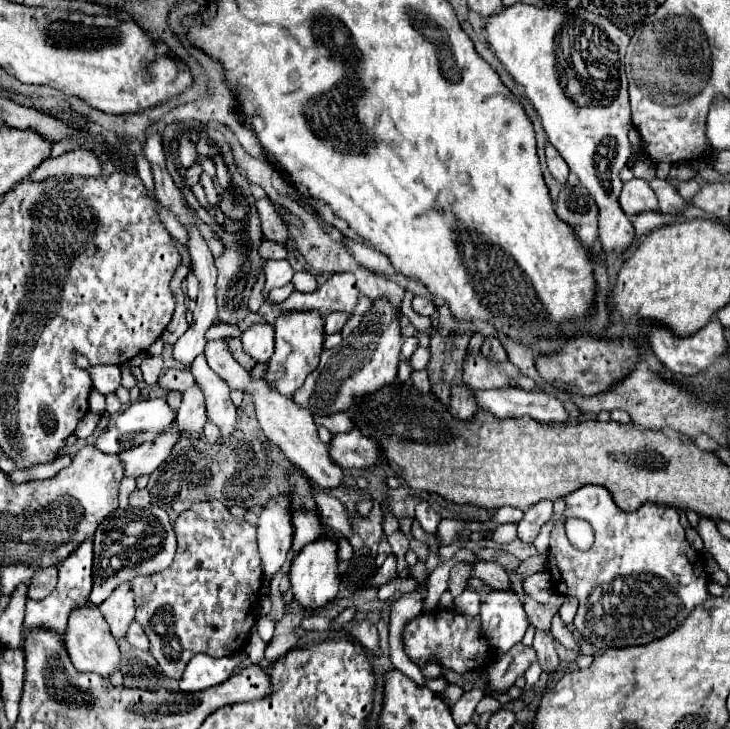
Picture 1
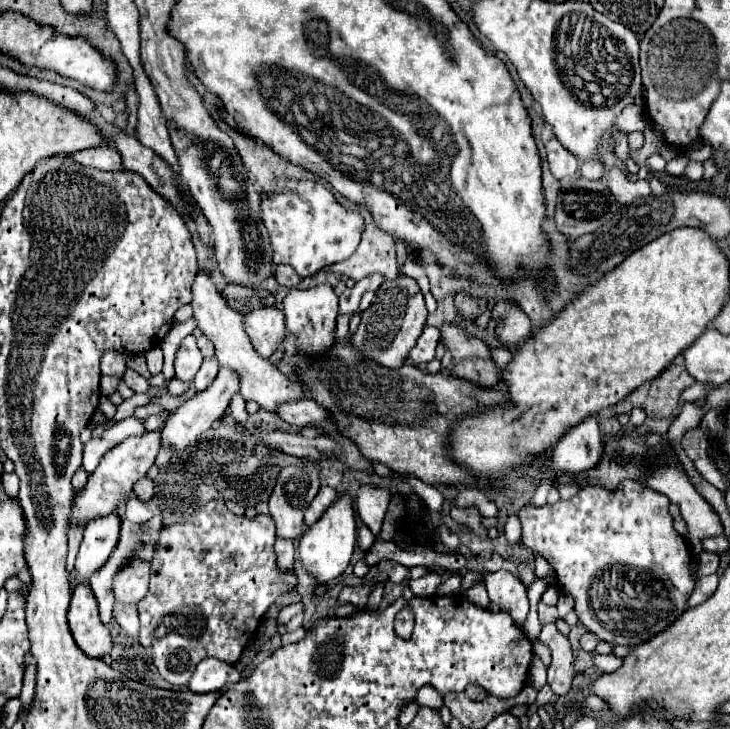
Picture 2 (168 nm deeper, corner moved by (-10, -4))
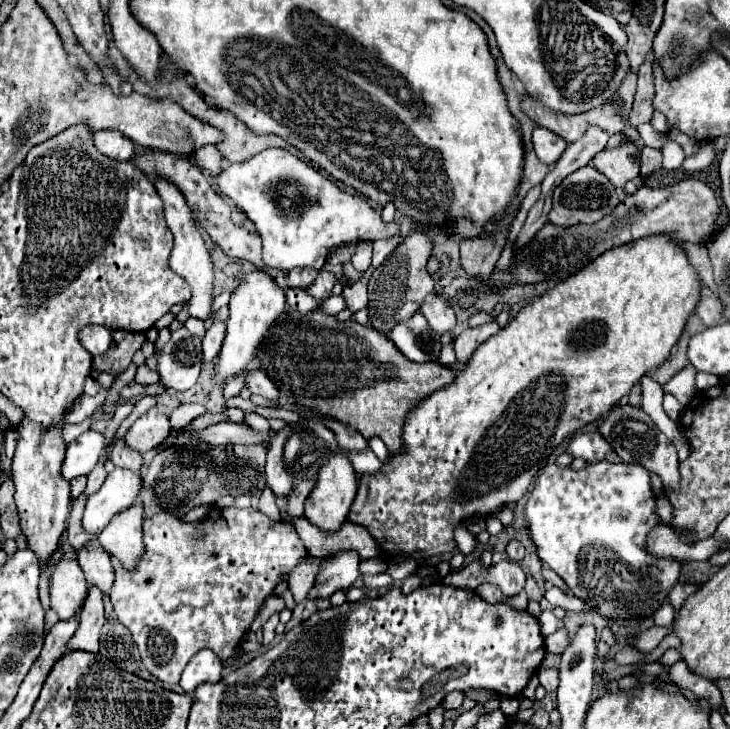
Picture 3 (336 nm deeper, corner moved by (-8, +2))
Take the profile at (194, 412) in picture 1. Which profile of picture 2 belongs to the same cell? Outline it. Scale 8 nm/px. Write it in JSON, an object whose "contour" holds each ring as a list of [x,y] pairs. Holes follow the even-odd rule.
{"contour":[[[215,356],[203,358],[203,364],[201,364],[201,368],[199,368],[199,372],[197,372],[195,380],[193,380],[195,390],[201,392],[201,390],[205,390],[207,386],[211,386],[211,382],[213,382],[215,376],[217,376],[217,370],[219,370],[219,362],[217,362]]]}

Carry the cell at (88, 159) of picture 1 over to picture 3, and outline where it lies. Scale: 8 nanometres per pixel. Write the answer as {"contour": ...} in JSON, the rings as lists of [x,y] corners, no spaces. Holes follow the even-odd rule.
{"contour":[[[105,130],[105,132],[95,132],[93,134],[93,146],[113,158],[113,160],[131,160],[133,152],[135,152],[135,144],[121,136],[121,132],[113,132],[113,130]]]}

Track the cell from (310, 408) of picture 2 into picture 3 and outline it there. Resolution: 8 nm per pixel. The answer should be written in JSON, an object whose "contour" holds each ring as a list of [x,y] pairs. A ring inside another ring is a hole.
{"contour":[[[255,372],[249,376],[247,380],[247,386],[253,394],[259,394],[271,402],[279,402],[279,388],[277,384],[273,384],[273,380],[269,376],[265,376],[265,372]]]}

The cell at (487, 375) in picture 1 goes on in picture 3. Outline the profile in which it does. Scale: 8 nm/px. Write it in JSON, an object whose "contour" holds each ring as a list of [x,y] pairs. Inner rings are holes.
{"contour":[[[429,296],[425,298],[425,304],[421,304],[421,312],[429,322],[429,328],[437,334],[447,334],[455,330],[455,312],[445,304],[441,296]]]}

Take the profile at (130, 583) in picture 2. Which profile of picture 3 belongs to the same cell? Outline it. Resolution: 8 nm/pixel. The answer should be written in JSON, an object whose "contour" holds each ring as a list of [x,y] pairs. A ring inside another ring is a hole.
{"contour":[[[131,506],[121,516],[115,516],[99,536],[101,546],[109,556],[133,572],[145,554],[143,546],[143,506]]]}

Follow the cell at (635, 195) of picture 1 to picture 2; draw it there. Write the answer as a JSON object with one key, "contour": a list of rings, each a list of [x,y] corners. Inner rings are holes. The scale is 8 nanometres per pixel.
{"contour":[[[617,166],[609,168],[605,180],[607,180],[607,186],[609,186],[611,194],[615,196],[615,200],[619,204],[633,202],[635,198],[643,198],[643,196],[647,196],[651,192],[647,180],[629,180],[623,174],[623,170],[617,168]]]}

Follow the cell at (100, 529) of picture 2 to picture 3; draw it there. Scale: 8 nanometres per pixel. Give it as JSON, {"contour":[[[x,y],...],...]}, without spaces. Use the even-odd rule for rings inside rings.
{"contour":[[[115,468],[107,474],[99,492],[91,494],[83,514],[83,528],[89,534],[101,534],[103,528],[129,506],[135,504],[141,490],[141,478],[129,470]]]}

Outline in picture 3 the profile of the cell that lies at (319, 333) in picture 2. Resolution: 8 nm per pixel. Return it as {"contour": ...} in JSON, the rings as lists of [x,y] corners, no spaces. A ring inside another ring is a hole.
{"contour":[[[319,270],[319,276],[315,278],[315,282],[305,290],[309,296],[313,296],[315,300],[325,300],[331,296],[331,290],[335,286],[337,278],[331,274],[331,272],[325,272],[325,270]]]}

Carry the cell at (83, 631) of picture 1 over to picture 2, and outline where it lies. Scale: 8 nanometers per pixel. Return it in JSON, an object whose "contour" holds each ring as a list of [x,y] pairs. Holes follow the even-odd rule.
{"contour":[[[77,582],[73,586],[71,602],[67,608],[67,624],[71,626],[71,634],[77,646],[93,658],[101,658],[101,654],[111,650],[111,634],[109,628],[101,624],[95,596],[91,594],[89,582]]]}

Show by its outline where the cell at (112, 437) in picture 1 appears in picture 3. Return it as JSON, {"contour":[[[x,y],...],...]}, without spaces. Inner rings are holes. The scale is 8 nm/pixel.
{"contour":[[[89,430],[81,434],[77,440],[69,442],[65,454],[65,478],[73,480],[77,476],[89,474],[101,458],[101,450],[105,448],[105,436],[101,432]]]}

